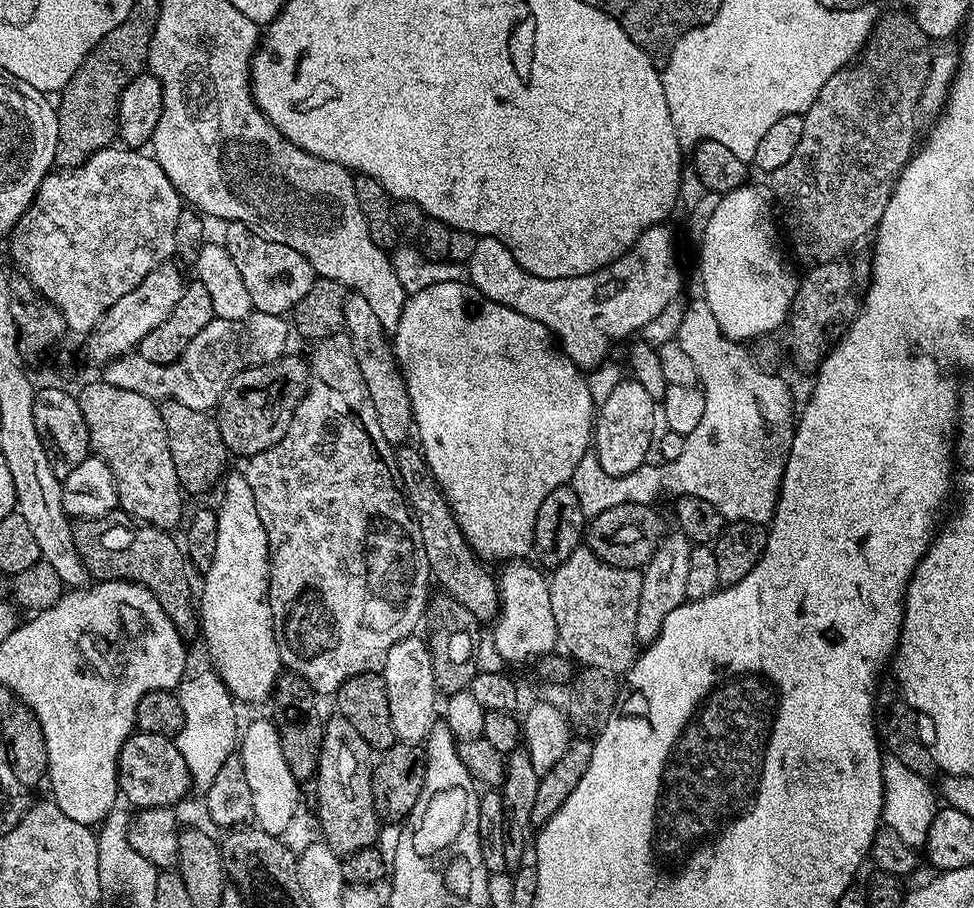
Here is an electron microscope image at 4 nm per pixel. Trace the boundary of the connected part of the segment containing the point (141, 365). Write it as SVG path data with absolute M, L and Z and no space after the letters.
M255 310L246 318L237 320L213 318L205 328L198 330L198 334L194 334L190 346L186 346L184 353L174 362L159 364L138 354L127 354L103 365L102 379L110 386L134 390L134 394L142 394L157 402L173 400L182 402L182 406L208 412L217 407L225 385L240 371L260 367L285 355L288 332L290 336L290 324L284 316Z

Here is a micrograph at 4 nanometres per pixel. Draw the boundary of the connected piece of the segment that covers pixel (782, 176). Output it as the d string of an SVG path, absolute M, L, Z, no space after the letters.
M890 13L888 20L879 21L863 52L847 68L829 78L816 101L803 113L802 139L790 162L770 173L770 187L782 221L783 235L784 232L788 235L793 254L804 266L841 259L845 255L843 252L850 251L867 232L868 235L875 233L880 225L886 202L890 202L892 191L900 182L900 171L912 159L918 144L916 112L921 111L920 99L930 78L934 59L932 48L933 41L918 30L915 15Z

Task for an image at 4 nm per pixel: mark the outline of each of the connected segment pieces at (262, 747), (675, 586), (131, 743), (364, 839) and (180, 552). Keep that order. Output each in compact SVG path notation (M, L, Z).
M271 719L256 720L245 732L243 729L238 740L238 755L246 770L246 783L250 785L250 794L254 794L255 823L271 836L284 834L300 808L301 785L294 778L294 774L290 774L286 758L282 758L282 742Z
M679 530L669 531L660 539L660 545L654 550L650 562L642 569L642 598L638 598L638 626L636 627L636 643L640 646L653 644L662 630L662 624L666 622L666 614L678 606L682 606L688 600L686 592L686 578L689 577L690 556L693 543L684 537Z
M136 730L116 759L116 783L119 795L123 799L125 796L135 807L133 809L176 806L190 785L188 763L177 750L173 737Z
M333 714L323 721L323 725L324 737L314 777L316 816L320 819L323 843L328 844L337 856L347 858L363 848L373 847L382 827L372 789L374 753L366 738L362 738L344 716Z
M103 519L76 520L72 525L74 546L86 566L89 577L96 582L101 580L129 580L135 584L146 586L146 590L150 590L150 594L154 594L154 598L158 598L158 606L162 606L162 610L166 610L170 622L174 622L174 626L180 631L181 636L191 638L195 632L197 635L198 608L194 603L194 588L192 592L192 584L188 581L190 565L186 559L186 552L181 541L177 537L175 540L171 531L162 528L133 526L131 523L128 523L129 525L108 525L104 523L108 522Z

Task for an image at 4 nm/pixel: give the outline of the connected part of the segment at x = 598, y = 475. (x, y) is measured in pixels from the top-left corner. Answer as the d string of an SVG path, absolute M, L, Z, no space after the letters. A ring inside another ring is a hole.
M702 298L689 302L688 309L680 316L674 339L694 362L705 398L702 420L684 437L682 454L663 465L664 472L652 462L645 462L633 473L611 476L599 464L595 451L589 450L582 462L578 462L578 470L574 470L570 481L585 517L602 514L610 506L655 505L665 488L676 498L697 496L710 502L728 522L771 521L794 431L792 396L787 382L783 375L762 371L743 343L729 340Z

